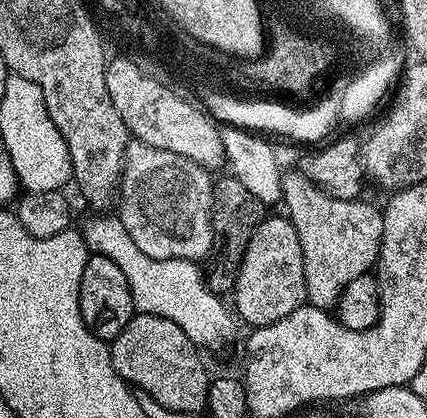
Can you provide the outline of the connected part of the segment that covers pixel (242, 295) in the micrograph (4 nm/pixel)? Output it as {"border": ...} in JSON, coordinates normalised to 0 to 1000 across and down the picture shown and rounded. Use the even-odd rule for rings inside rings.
{"border":[[[623,514],[597,560],[588,560],[588,579],[569,608],[569,627],[541,691],[543,734],[567,768],[574,763],[583,773],[585,787],[635,780],[635,770],[672,761],[681,742],[717,725],[710,589],[700,589],[700,560],[674,514],[656,514]]]}

